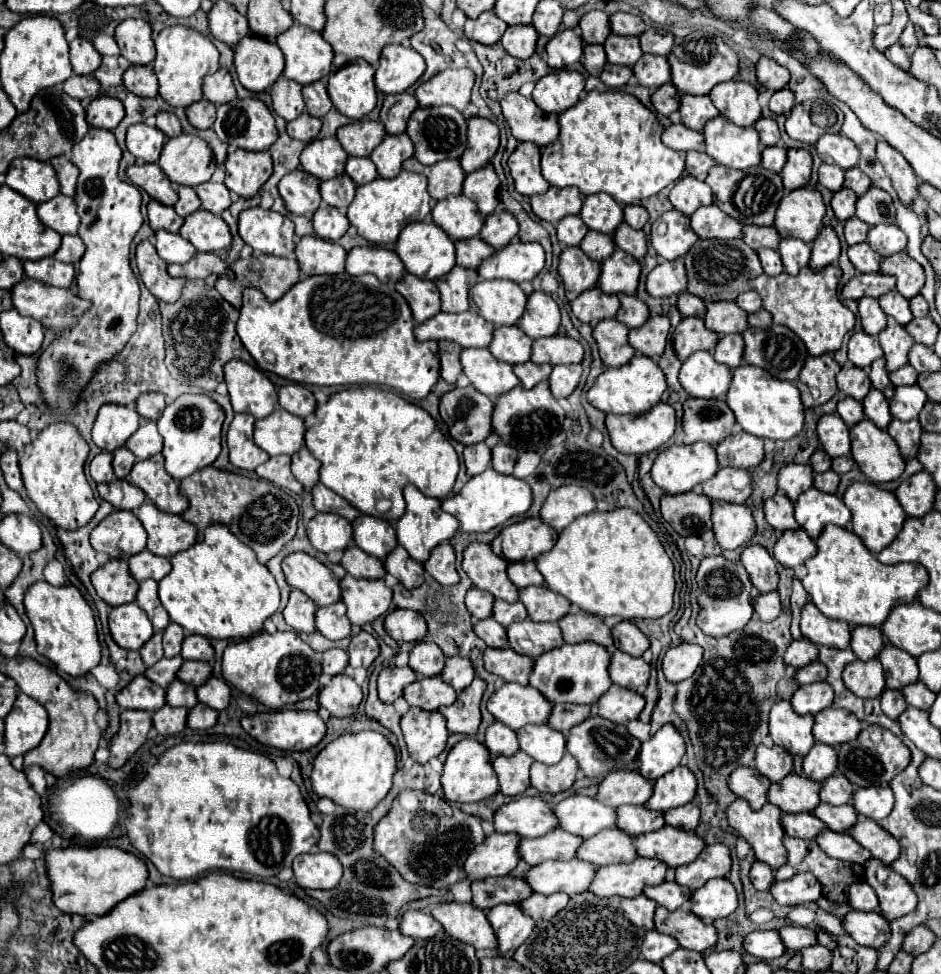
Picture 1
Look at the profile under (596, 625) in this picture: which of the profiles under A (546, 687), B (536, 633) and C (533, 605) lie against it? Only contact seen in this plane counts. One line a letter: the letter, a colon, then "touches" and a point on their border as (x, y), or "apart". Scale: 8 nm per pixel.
A: touches (591, 641)
B: touches (561, 632)
C: touches (562, 617)

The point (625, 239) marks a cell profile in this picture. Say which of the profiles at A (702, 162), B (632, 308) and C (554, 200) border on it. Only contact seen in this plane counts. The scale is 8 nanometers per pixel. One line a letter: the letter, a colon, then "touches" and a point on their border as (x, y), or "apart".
A: apart
B: apart
C: apart

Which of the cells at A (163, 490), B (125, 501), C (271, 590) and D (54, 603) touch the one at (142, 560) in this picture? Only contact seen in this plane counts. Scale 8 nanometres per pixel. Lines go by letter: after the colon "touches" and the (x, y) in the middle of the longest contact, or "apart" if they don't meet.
A: apart
B: apart
C: touches (169, 572)
D: apart

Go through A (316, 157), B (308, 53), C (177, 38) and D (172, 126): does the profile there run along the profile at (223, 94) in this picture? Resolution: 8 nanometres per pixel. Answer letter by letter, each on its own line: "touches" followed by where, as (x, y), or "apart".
A: apart
B: apart
C: touches (207, 76)
D: apart

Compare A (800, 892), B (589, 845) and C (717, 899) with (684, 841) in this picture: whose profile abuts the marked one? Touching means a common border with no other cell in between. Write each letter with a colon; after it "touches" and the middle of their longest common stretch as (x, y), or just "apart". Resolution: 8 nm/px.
A: apart
B: touches (635, 847)
C: apart

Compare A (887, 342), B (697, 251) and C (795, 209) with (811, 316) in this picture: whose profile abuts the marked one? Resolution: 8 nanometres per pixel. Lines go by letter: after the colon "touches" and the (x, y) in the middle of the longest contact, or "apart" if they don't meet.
A: apart
B: touches (753, 279)
C: apart

